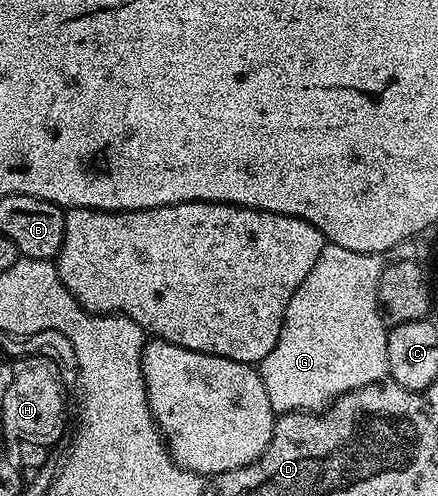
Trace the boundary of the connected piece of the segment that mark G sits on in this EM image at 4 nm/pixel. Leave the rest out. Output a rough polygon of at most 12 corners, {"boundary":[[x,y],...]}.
{"boundary":[[324,244],[257,365],[276,414],[388,376],[380,254]]}

